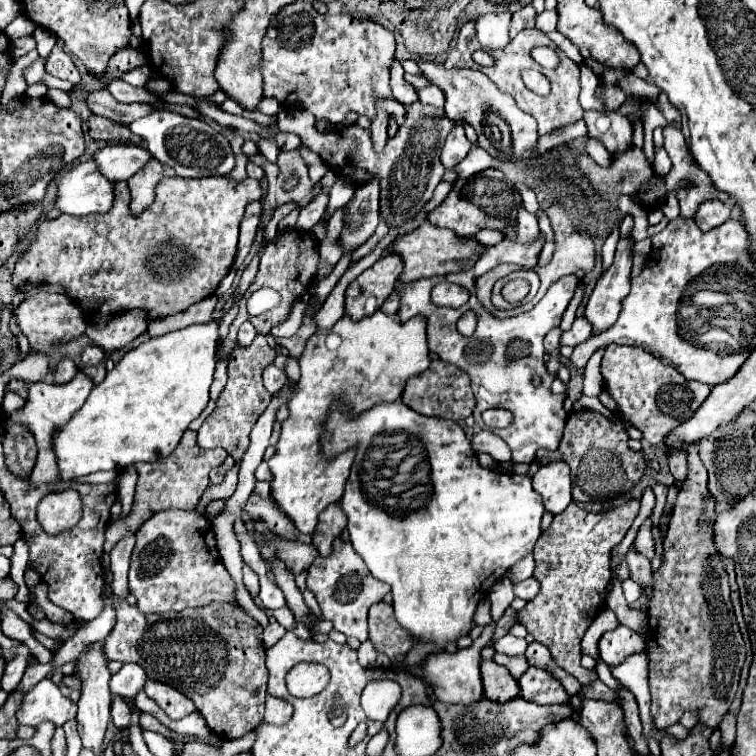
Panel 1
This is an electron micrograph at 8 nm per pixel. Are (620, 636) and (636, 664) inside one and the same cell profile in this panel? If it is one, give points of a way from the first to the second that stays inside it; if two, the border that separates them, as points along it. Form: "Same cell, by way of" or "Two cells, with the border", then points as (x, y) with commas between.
Two cells, with the border (611, 668), (612, 666), (621, 664), (627, 657), (633, 655), (633, 653), (640, 653), (641, 651), (646, 650)

